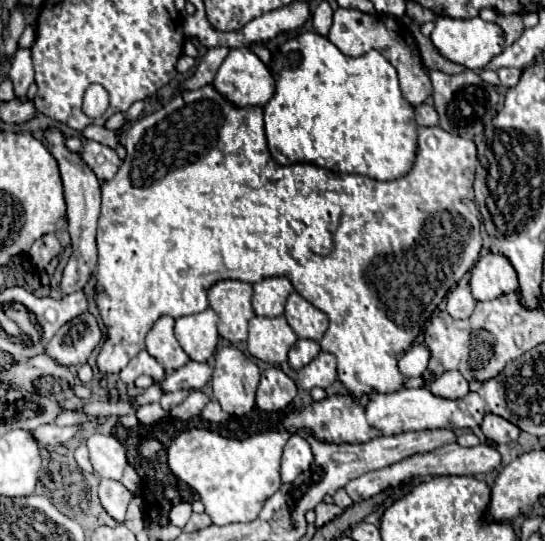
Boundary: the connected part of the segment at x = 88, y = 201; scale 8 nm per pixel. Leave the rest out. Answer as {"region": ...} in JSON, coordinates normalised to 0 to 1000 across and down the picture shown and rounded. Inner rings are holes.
{"region":[[[90,238],[86,261],[94,268],[94,283],[108,301],[112,312],[112,331],[119,346],[119,372],[123,372],[123,409],[127,409],[127,431],[130,431],[130,457],[134,468],[127,475],[127,486],[116,501],[116,519],[112,534],[116,542],[138,542],[160,527],[167,508],[178,497],[178,453],[174,453],[174,423],[178,423],[178,401],[182,401],[182,375],[185,375],[185,349],[174,320],[145,294],[141,283],[127,283],[112,246],[101,238]]]}

